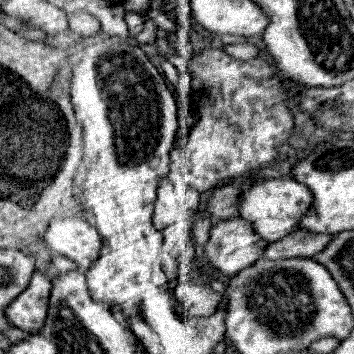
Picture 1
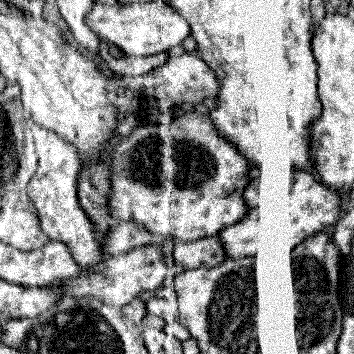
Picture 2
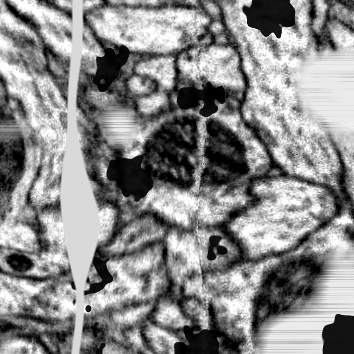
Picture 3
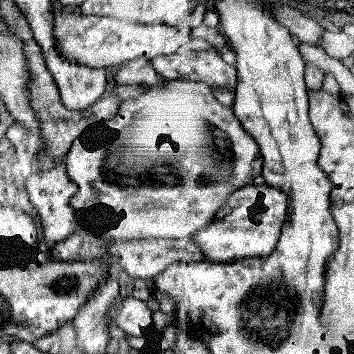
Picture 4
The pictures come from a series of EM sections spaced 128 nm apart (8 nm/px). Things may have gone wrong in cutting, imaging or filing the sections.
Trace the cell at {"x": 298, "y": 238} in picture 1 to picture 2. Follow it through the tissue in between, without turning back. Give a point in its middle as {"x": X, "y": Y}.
{"x": 204, "y": 253}

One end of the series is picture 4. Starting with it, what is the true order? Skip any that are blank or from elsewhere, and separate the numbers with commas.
4, 3, 2, 1

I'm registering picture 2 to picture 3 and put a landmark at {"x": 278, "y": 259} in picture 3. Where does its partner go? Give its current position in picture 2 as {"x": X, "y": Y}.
{"x": 240, "y": 267}

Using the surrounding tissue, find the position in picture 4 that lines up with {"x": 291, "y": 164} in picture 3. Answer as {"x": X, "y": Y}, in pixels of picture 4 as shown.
{"x": 278, "y": 166}

